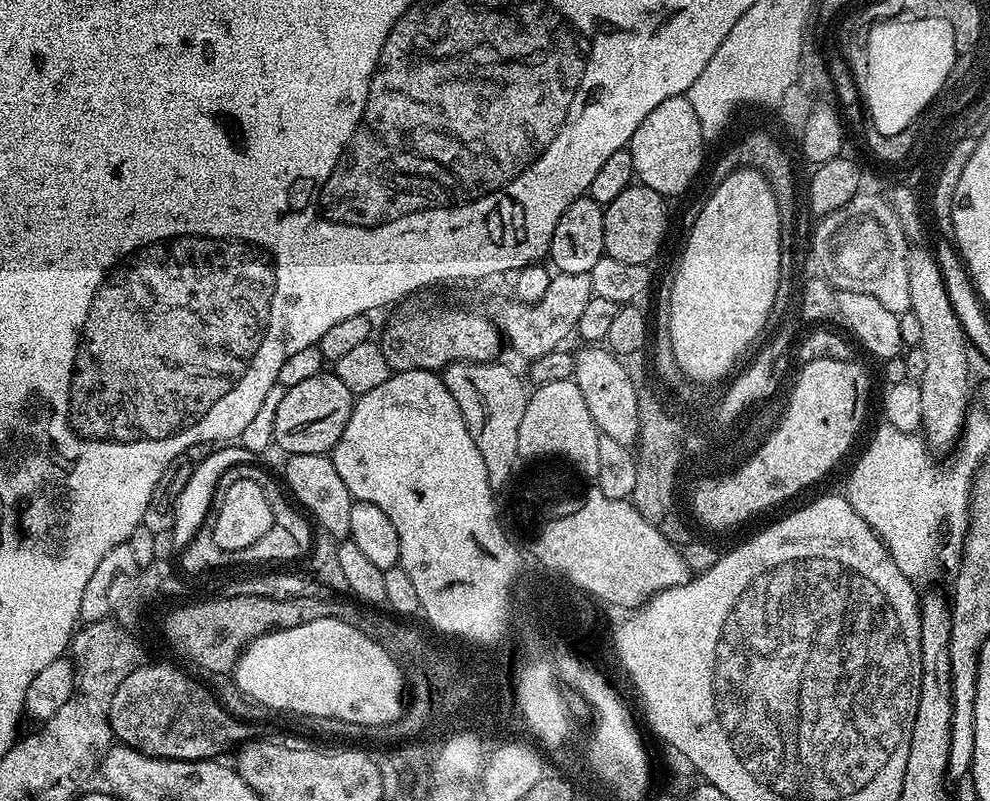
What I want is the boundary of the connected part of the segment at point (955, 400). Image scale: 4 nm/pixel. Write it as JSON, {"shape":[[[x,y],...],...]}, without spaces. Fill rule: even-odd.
{"shape":[[[909,251],[911,312],[922,326],[919,346],[926,352],[927,367],[918,379],[922,390],[922,436],[937,453],[951,453],[960,443],[964,422],[968,419],[968,352],[969,339],[959,324],[958,315],[950,304],[942,274],[931,251]],[[952,448],[952,449],[951,449]],[[940,451],[940,452],[939,452]]]}

